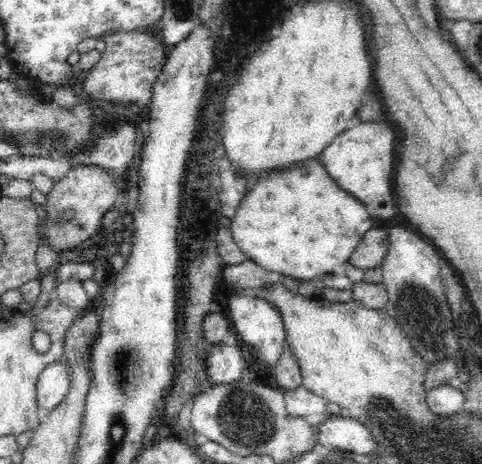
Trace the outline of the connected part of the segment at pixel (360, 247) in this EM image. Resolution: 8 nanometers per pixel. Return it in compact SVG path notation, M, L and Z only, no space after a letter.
M369 228L361 236L360 244L357 244L356 249L351 252L349 263L364 271L381 266L388 247L387 230Z

